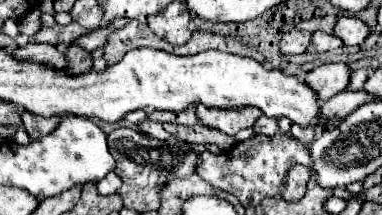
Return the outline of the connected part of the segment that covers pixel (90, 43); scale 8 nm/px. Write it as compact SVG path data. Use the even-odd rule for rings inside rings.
M114 20L114 22L112 22L112 24L108 24L108 26L102 26L102 28L98 28L98 30L90 32L90 34L80 36L78 40L74 40L74 44L78 44L80 48L86 48L88 52L92 52L92 50L100 48L100 46L106 42L106 36L108 36L112 30L122 28L124 24L128 24L128 22L126 22L126 20Z

